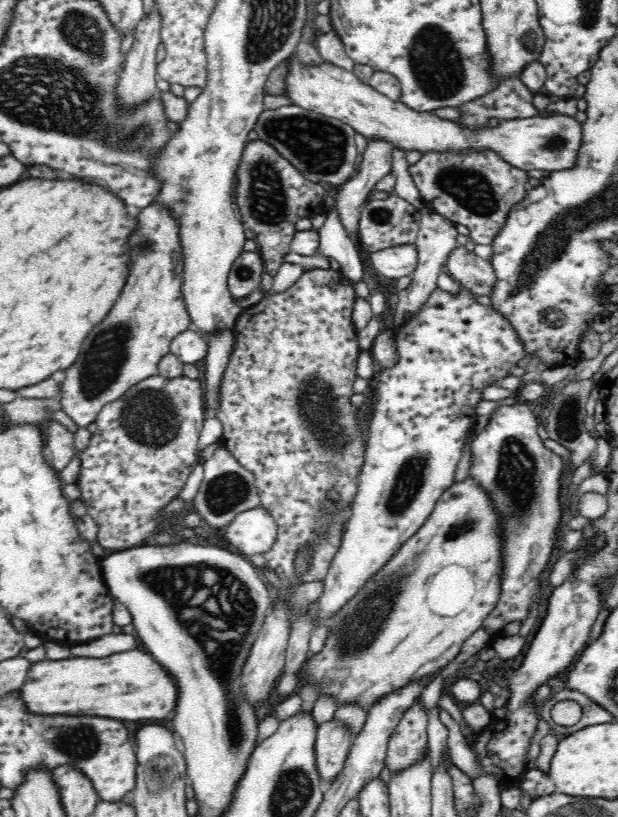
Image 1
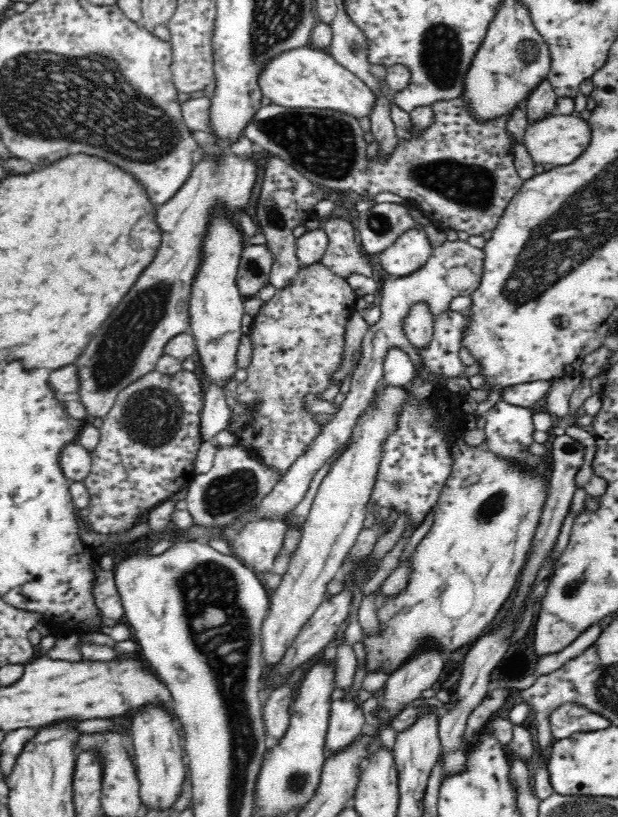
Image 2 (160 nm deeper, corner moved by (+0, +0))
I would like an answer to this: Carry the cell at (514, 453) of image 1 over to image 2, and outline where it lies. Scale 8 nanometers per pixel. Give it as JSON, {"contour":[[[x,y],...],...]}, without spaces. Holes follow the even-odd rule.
{"contour":[[[497,402],[487,411],[486,425],[484,426],[485,443],[483,445],[503,456],[506,460],[517,460],[529,468],[549,467],[549,458],[535,459],[532,454],[526,453],[532,444],[532,412],[528,408]]]}

